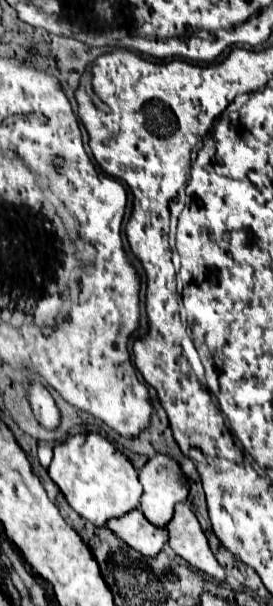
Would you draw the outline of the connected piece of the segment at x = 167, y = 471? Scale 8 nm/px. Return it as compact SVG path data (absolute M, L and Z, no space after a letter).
M156 453L140 471L140 483L144 487L140 499L144 517L156 527L166 527L172 519L174 505L188 499L190 481L180 463L170 455Z

